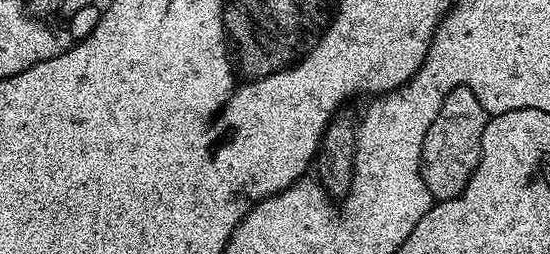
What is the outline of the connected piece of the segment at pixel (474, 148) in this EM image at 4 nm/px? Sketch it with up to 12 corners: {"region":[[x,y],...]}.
{"region":[[447,93],[421,146],[434,200],[459,199],[481,160],[487,112]]}

